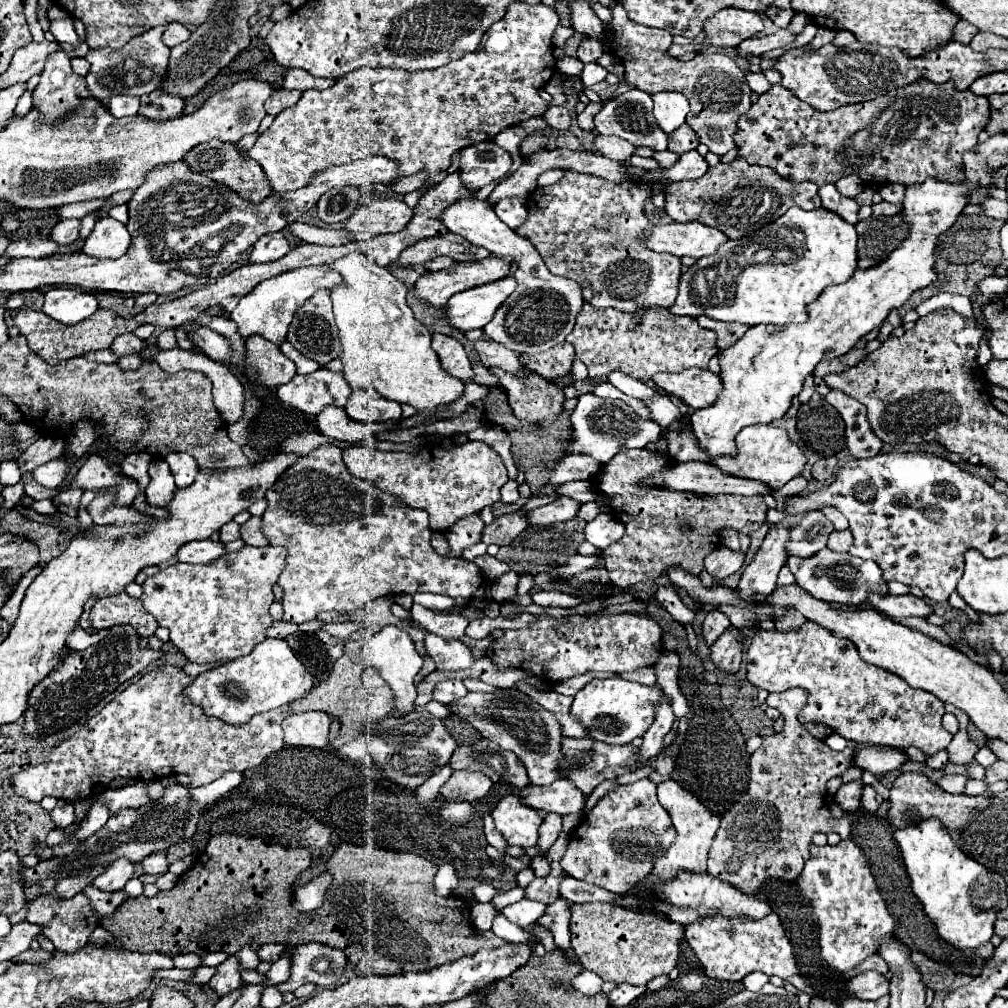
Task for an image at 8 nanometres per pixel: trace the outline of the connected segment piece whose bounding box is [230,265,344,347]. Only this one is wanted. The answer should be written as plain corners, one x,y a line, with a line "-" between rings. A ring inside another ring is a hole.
318,265
318,267
298,267
294,271
286,271
278,277
262,281
252,293
240,299
236,309
230,313
230,319
236,323
240,337
248,339
252,335
260,335
274,345
282,345
286,341
288,325
294,319
294,313
318,291
318,289
334,289
342,285
342,275
338,275
330,265

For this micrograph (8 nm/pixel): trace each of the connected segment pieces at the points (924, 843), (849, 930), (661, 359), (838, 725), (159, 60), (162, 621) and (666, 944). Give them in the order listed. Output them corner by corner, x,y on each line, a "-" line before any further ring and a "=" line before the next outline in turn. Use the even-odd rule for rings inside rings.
934,817
924,819
918,825
898,829
894,839
900,847
910,887
926,915
936,925
940,937
960,949
974,949
990,941
994,935
996,905
1006,905
1004,877
964,855
948,835
946,827
=
840,841
834,847
812,845
810,853
810,863
796,883
818,917
820,959
834,971
844,973
876,951
876,939
892,937
894,919
878,893
862,849
854,841
=
584,303
582,313
576,319
574,331
566,337
568,343
574,345
576,357
588,367
588,377
604,381
608,373
622,371
632,375
634,379
652,379
654,373
680,373
688,367
708,367
708,361
718,353
716,347
716,335
714,331
702,329
696,319
692,317
678,317
670,315
666,309
654,307
650,311
642,311
642,315
626,315
622,311
614,309
596,309
=
806,621
796,631
764,631
758,629
752,637
746,655
746,679
758,687
766,689
768,693
782,693
792,687
802,687
808,691
808,701
804,709
798,713
800,723
822,723
828,725
832,731
838,731
844,739
856,743
872,743
872,745
888,745
888,747
918,747
926,755
934,755
946,749
952,741
952,735
942,727
944,703
928,691
910,687
904,679
894,673
888,673
880,667
866,663
854,643
848,639
836,637
830,629
=
154,27
148,33
126,43
122,49
108,49
108,47
90,49
85,56
92,65
90,73
86,75
90,93
96,99
110,99
118,93
140,97
140,95
156,91
166,77
168,59
170,59
170,47
162,43
162,33
164,33
164,27
=
244,547
242,551
238,553
226,553
218,563
212,563
212,565
188,565
188,563
176,563
172,567
166,567
162,571
158,571
156,575
152,575
142,587
144,587
144,595
142,595
142,603
146,607
146,611
150,615
154,615
154,619
158,621
160,627
166,627
170,631
170,641
186,655
188,661
194,661
194,663
212,663
212,661
218,661
218,659
236,659
236,657
242,657
242,655
248,655
258,643
264,641
264,633
266,629
272,625
272,619
270,619
270,605
274,603
274,593
272,593
272,587
274,583
278,581
280,573
284,571
286,567
286,549
284,547
=
614,903
572,905
570,919
572,947
584,969
594,971
604,981
646,985
658,975
668,975
680,961
684,925
662,915
634,913

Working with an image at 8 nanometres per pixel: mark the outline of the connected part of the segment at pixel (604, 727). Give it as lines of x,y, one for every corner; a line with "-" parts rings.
620,677
592,679
584,689
574,695
572,715
584,723
592,739
604,741
608,745
628,745
648,731
656,717
656,705
664,699
672,703
672,699
664,695
658,685
648,687
634,681
624,681

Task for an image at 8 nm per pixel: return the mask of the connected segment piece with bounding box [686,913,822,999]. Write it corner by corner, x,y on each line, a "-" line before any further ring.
776,913
760,921
750,921
746,917
730,919
724,915
712,915
706,919
698,919
696,923
686,927
686,941
696,953
696,957
700,959
700,963
704,965
706,975
712,979
742,981
748,973
762,971
770,977
778,975
780,979
792,983
798,991
808,993
810,999
822,997
800,975
796,961
794,961
790,939
786,937
786,931

